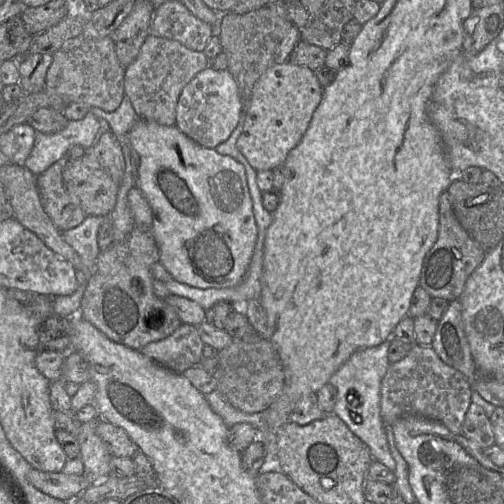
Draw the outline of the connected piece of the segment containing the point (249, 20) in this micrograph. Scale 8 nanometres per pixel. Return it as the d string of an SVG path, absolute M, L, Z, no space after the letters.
M268 6L246 14L224 13L217 37L228 60L227 69L238 85L244 109L247 110L257 80L268 68L286 62L295 45L300 42L297 27Z

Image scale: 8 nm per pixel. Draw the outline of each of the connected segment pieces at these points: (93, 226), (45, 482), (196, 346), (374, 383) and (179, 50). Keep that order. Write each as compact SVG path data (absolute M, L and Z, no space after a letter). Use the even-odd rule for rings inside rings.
M87 216L79 226L62 233L65 241L75 250L82 262L92 269L92 273L101 252L97 237L104 219L101 216Z
M32 468L28 480L40 491L60 500L79 497L92 483L85 475L43 472Z
M182 323L167 338L151 342L139 351L156 363L182 374L186 369L199 365L204 345L197 326Z
M391 337L377 346L354 352L331 376L329 384L337 389L337 400L333 414L338 416L351 432L369 447L373 460L384 464L394 472L396 462L389 449L386 426L380 413L381 382L390 365L387 357L390 342ZM349 395L350 397L347 399Z
M149 33L135 60L125 68L125 95L141 119L164 126L175 125L176 105L183 88L209 66L209 61L202 51L191 50L178 41Z

